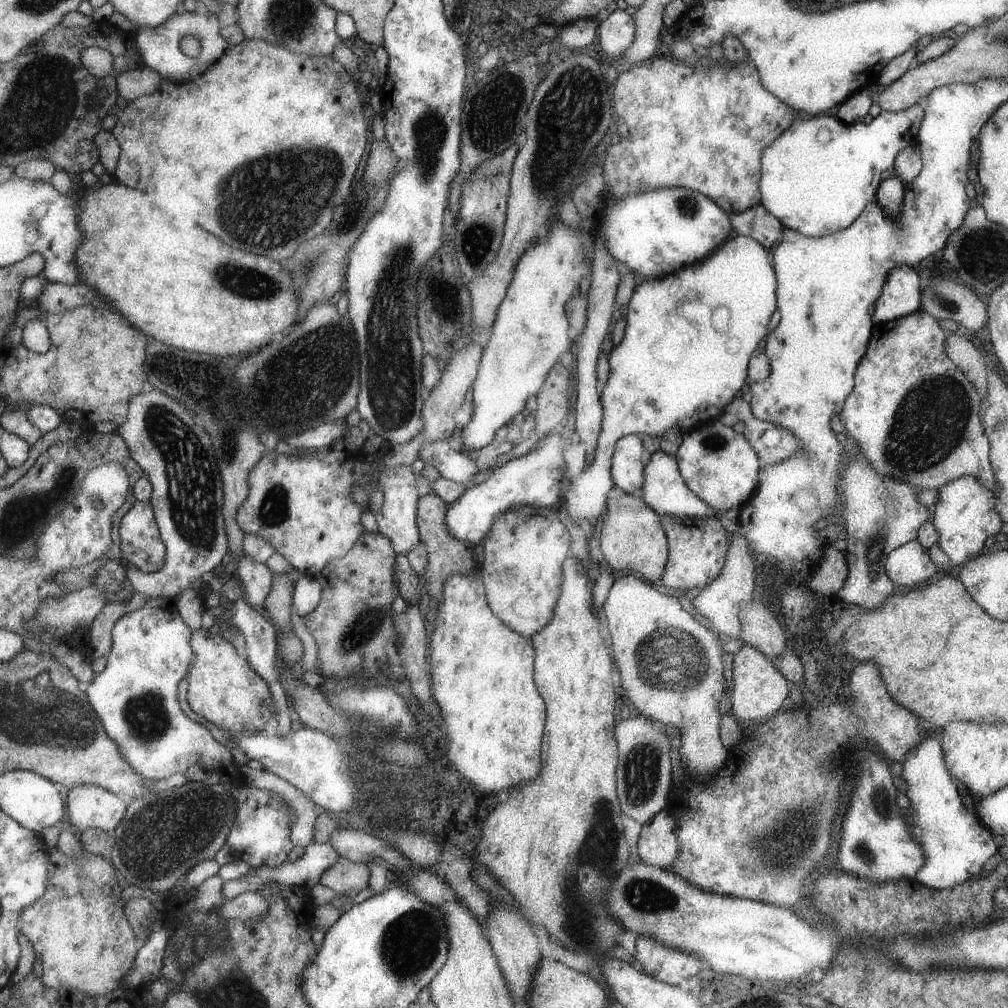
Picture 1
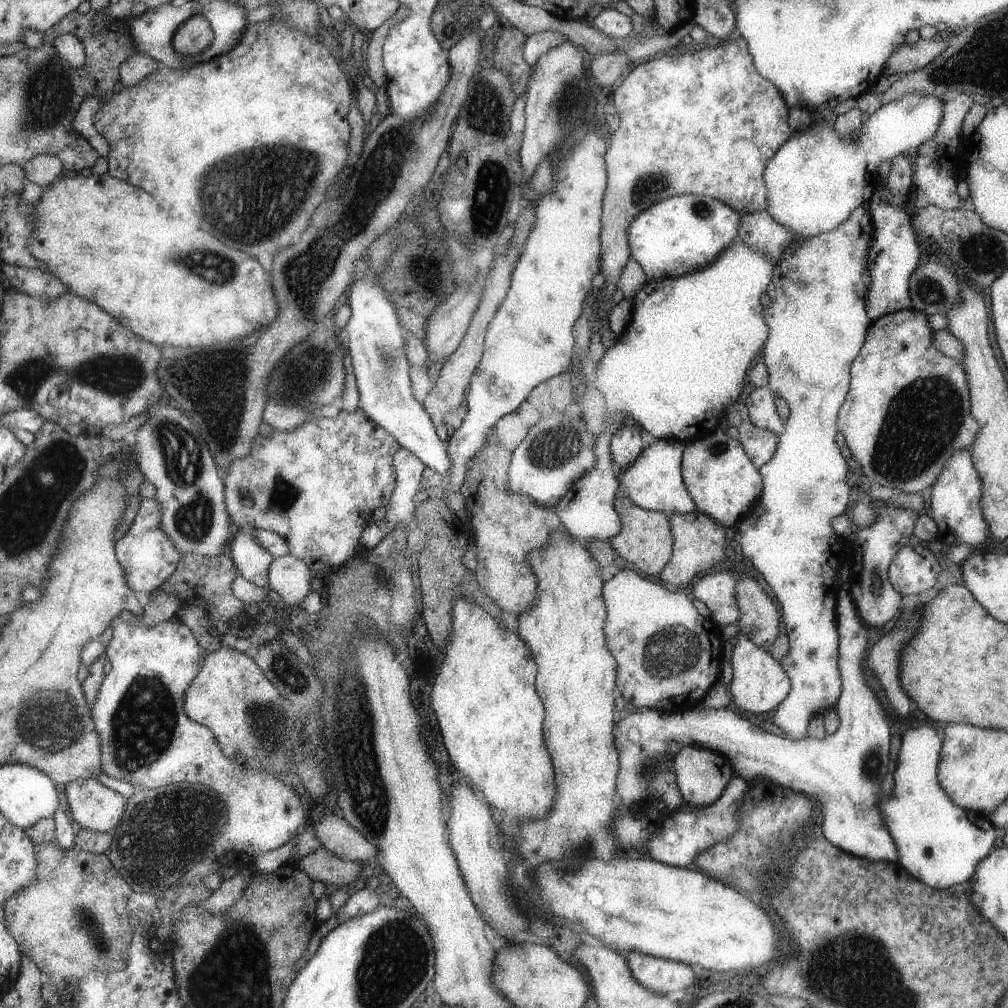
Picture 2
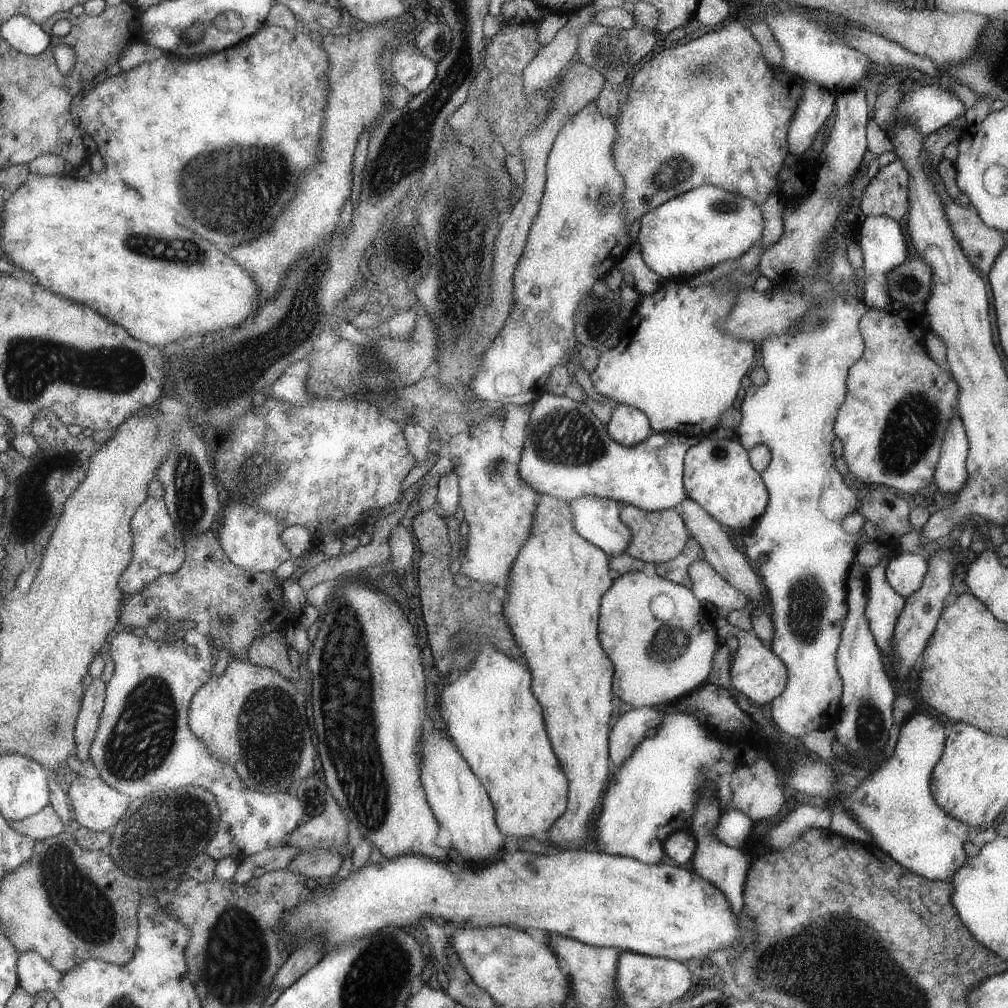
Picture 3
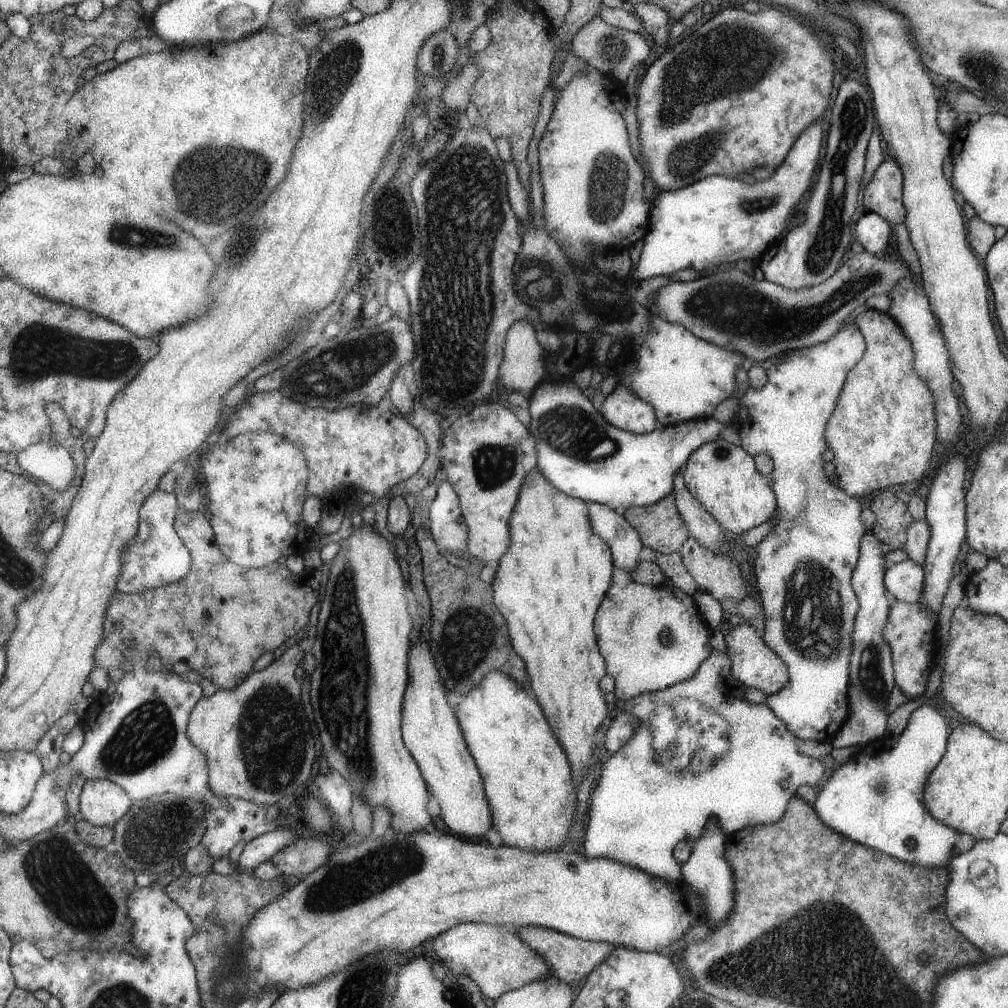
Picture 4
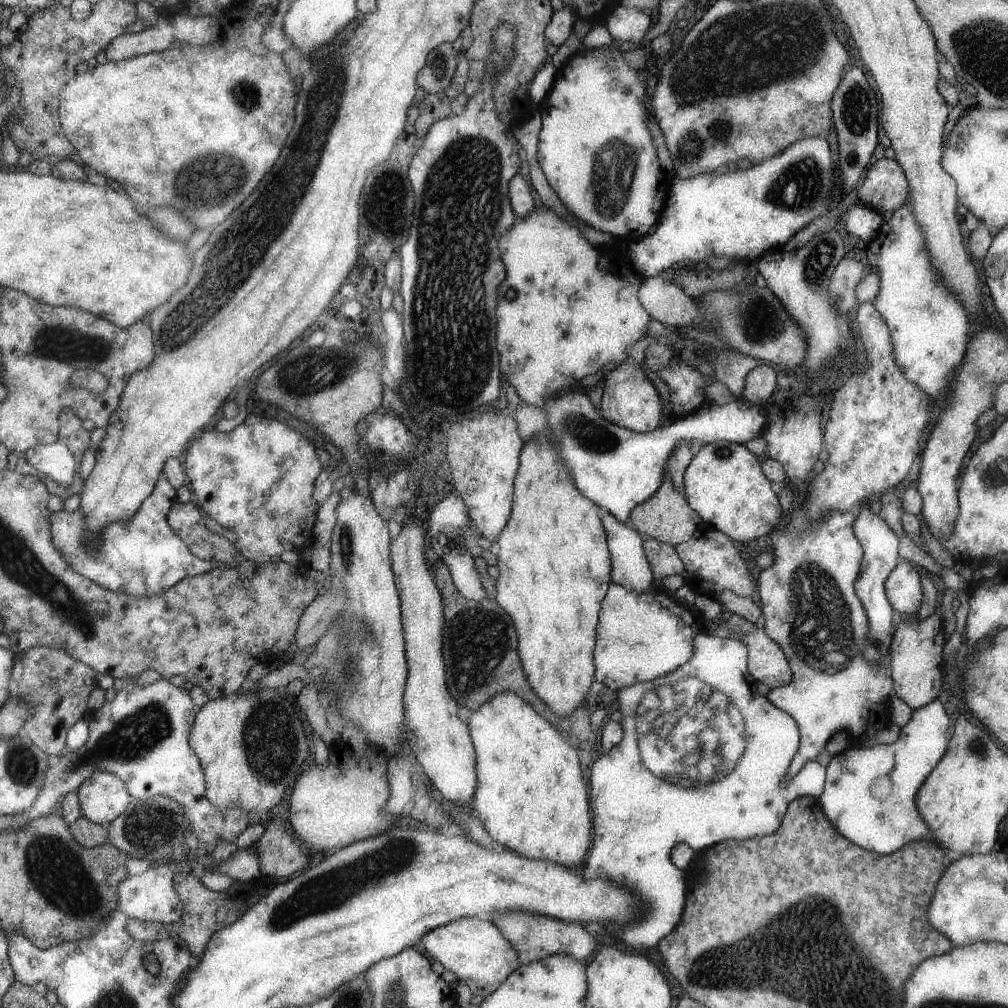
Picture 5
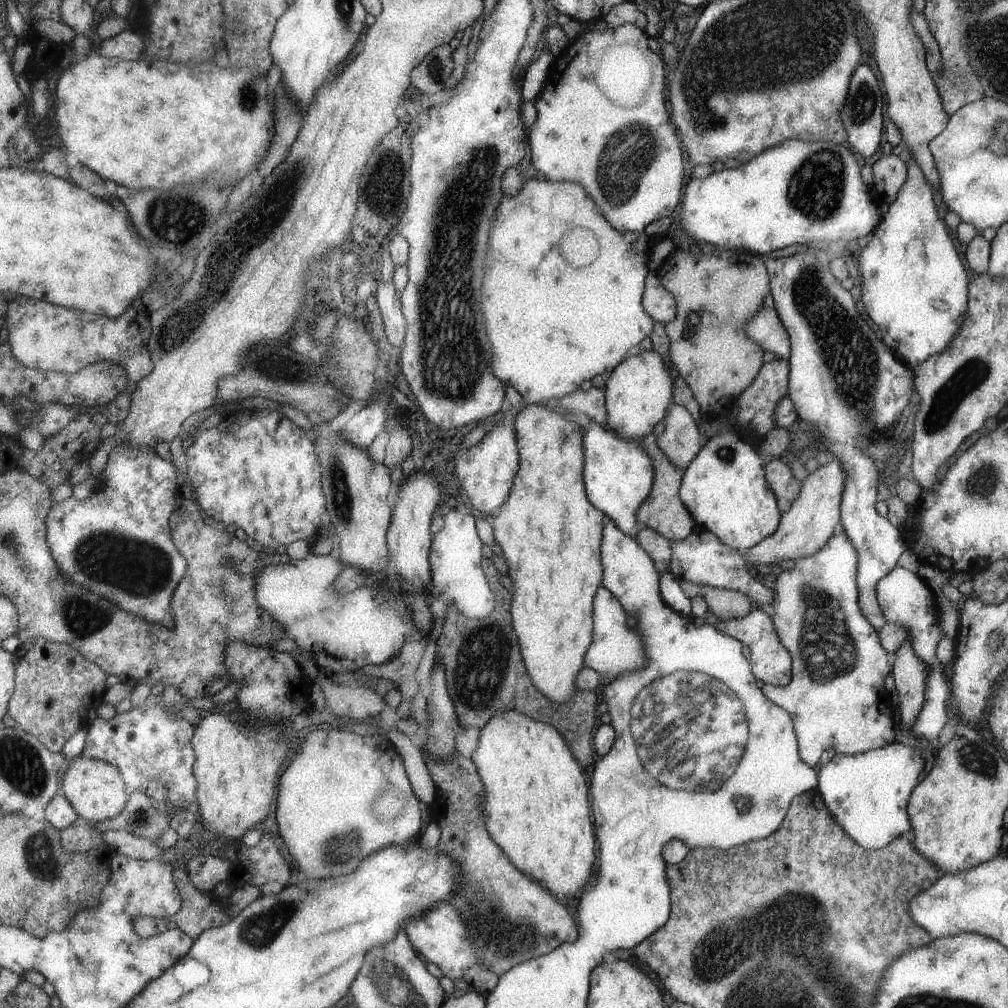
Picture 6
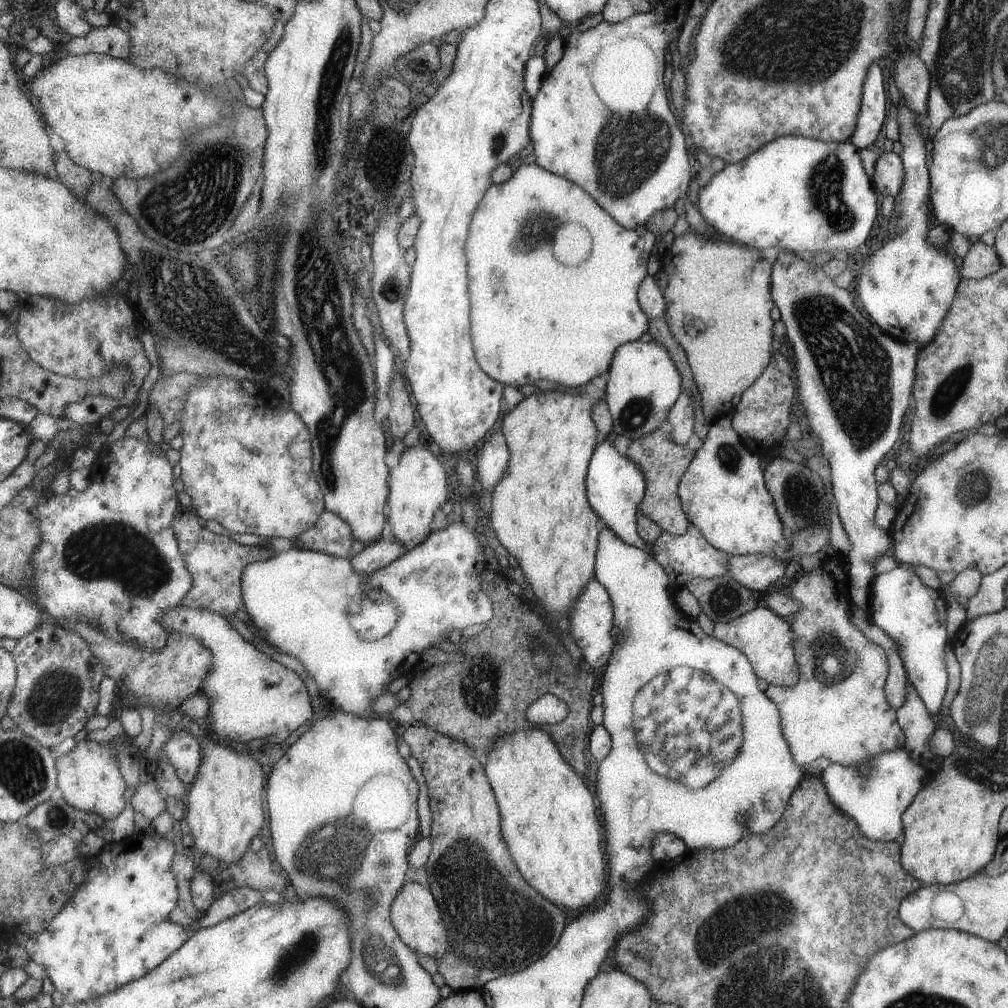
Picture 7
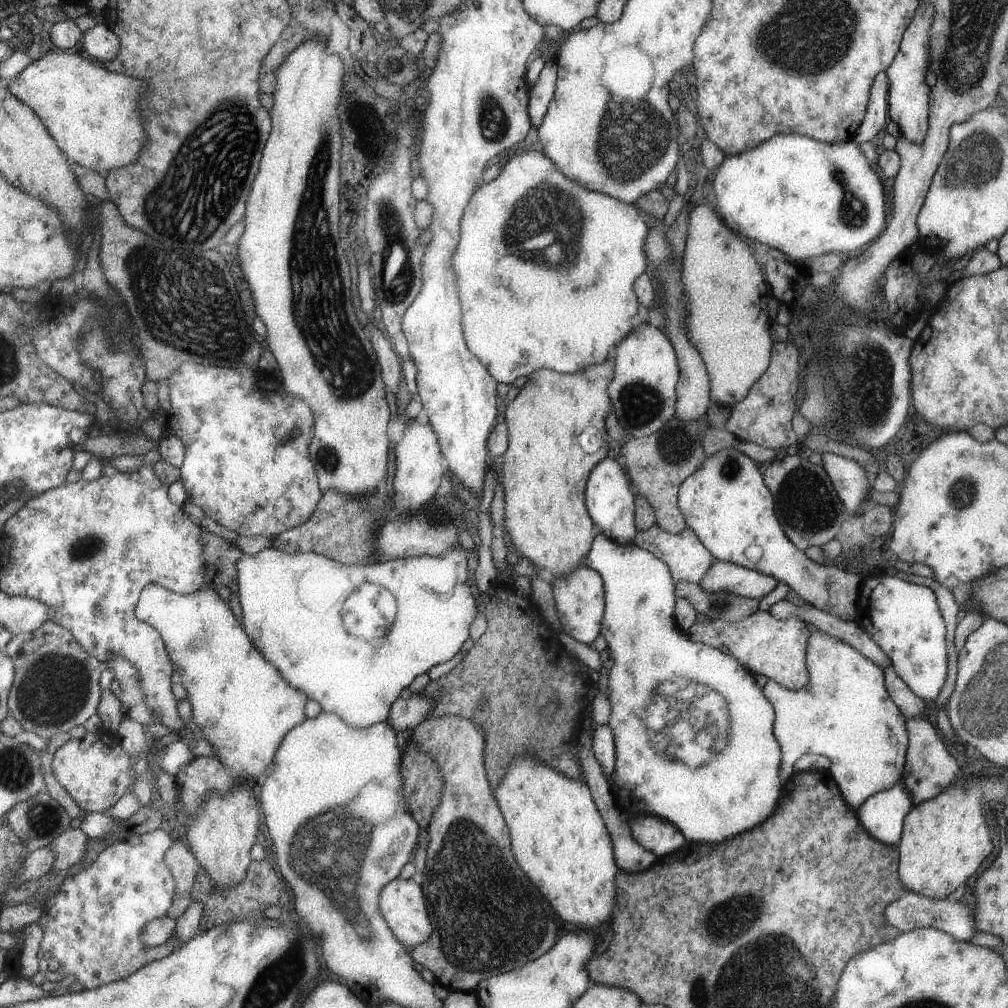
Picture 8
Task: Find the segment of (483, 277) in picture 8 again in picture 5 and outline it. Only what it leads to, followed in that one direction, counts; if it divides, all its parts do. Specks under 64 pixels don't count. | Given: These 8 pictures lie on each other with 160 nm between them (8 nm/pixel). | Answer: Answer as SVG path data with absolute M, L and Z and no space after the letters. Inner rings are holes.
M543 205L541 209L529 211L523 220L515 222L515 226L511 226L511 230L507 230L507 234L503 236L503 242L499 242L499 250L503 250L503 264L507 266L507 282L503 282L503 286L499 286L499 366L503 366L503 380L506 386L513 386L523 404L542 408L548 398L559 394L562 391L569 391L569 388L575 389L577 382L587 376L597 372L599 368L612 362L617 366L621 360L625 360L629 356L625 354L625 350L637 340L643 339L647 321L650 315L642 307L642 303L637 302L637 288L642 286L641 277L635 272L630 262L625 258L617 256L617 250L613 252L611 246L594 247L586 239L583 238L579 229L570 224L568 221L557 217L553 211Z

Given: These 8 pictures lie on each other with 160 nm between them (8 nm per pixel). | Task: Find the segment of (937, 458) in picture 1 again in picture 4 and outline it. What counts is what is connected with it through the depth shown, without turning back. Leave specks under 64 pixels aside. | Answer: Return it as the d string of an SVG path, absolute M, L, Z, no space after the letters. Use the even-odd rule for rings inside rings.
M869 308L860 312L853 322L864 338L865 352L862 360L846 374L837 406L831 413L831 424L826 426L825 438L834 456L831 462L835 467L836 485L858 499L873 490L920 480L931 458L931 444L935 442L936 414L931 412L930 387L914 373L913 351L898 324L886 312Z

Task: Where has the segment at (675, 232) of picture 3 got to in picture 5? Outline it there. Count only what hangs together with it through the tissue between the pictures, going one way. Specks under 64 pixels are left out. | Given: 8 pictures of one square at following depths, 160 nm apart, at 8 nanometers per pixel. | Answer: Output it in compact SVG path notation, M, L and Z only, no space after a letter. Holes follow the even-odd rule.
M809 137L745 170L673 178L657 228L633 244L627 243L627 260L644 279L676 267L681 260L696 264L711 256L726 256L733 262L758 261L763 252L781 249L797 230L829 211L825 200L833 186L831 170L827 142Z

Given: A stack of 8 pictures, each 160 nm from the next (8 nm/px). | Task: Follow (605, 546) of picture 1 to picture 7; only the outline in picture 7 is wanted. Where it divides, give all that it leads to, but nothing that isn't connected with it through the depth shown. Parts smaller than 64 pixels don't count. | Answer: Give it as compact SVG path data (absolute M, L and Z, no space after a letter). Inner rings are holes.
M667 429L655 430L632 441L626 458L637 464L645 476L646 491L638 505L644 516L657 523L662 531L674 536L686 533L691 526L678 500L678 483L694 459L694 452L685 445L673 443Z

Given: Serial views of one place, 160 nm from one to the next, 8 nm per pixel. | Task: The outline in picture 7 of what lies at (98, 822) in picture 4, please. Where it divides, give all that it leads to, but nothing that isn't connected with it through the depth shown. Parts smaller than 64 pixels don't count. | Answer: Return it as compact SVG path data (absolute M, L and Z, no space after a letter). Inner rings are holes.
M83 739L79 741L75 750L59 757L58 766L58 788L73 808L87 814L96 814L105 821L115 821L115 818L119 818L127 809L127 800L125 800L127 782L122 765L107 746Z

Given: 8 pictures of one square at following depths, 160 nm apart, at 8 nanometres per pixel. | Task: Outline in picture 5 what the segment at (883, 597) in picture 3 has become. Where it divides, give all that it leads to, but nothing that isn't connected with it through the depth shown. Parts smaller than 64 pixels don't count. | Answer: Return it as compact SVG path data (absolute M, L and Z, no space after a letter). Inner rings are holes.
M937 612L919 620L916 613L897 615L894 641L890 642L890 677L893 682L892 693L897 695L911 710L925 706L939 694L941 680L941 644L943 644L941 620Z

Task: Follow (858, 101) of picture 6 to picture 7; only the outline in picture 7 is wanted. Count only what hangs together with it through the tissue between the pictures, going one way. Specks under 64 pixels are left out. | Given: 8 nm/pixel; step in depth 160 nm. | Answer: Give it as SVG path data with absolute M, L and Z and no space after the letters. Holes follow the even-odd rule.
M871 66L867 70L867 82L863 84L861 109L858 113L857 125L850 142L859 150L877 138L879 128L885 120L885 90L883 90L883 76L879 66Z

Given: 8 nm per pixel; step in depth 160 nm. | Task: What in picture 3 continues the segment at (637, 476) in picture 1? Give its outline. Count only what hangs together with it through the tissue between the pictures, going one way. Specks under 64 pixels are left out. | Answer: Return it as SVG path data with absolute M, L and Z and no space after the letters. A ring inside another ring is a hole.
M616 404L610 412L606 431L621 446L633 446L649 437L652 429L650 419L642 410L624 404Z

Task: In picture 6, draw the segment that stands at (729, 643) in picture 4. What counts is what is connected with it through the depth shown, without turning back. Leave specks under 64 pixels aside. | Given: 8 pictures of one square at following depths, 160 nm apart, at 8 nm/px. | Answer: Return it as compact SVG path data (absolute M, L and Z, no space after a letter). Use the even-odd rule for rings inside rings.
M754 605L749 614L745 614L741 618L717 622L717 624L714 624L714 628L730 638L743 642L743 646L748 647L748 658L754 678L772 686L784 686L790 682L790 654L778 640L773 620L766 609Z

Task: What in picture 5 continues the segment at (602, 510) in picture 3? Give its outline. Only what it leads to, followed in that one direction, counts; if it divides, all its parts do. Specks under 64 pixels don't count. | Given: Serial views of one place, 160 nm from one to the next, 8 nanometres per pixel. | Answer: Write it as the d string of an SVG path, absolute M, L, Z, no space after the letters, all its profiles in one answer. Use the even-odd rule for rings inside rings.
M604 512L603 526L611 553L611 582L636 593L646 593L653 588L651 570L647 557L643 556L644 546L637 532L629 524L621 524L614 515Z

